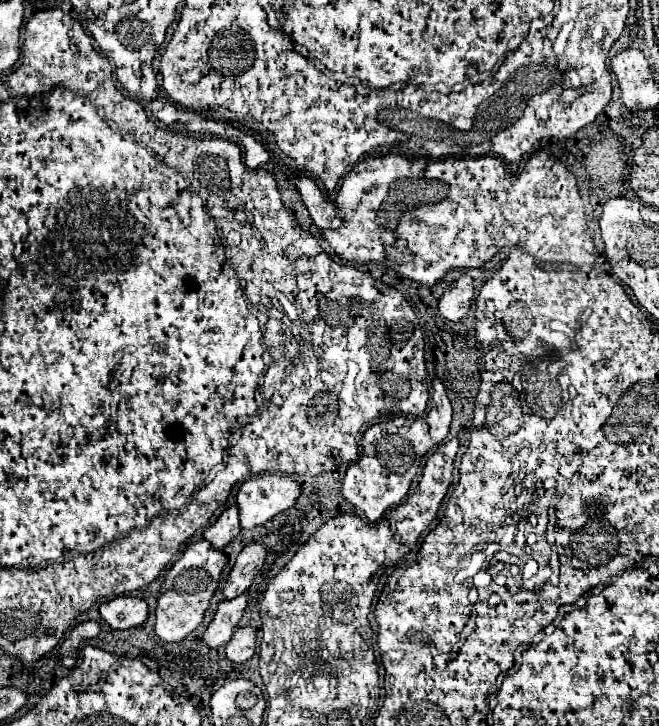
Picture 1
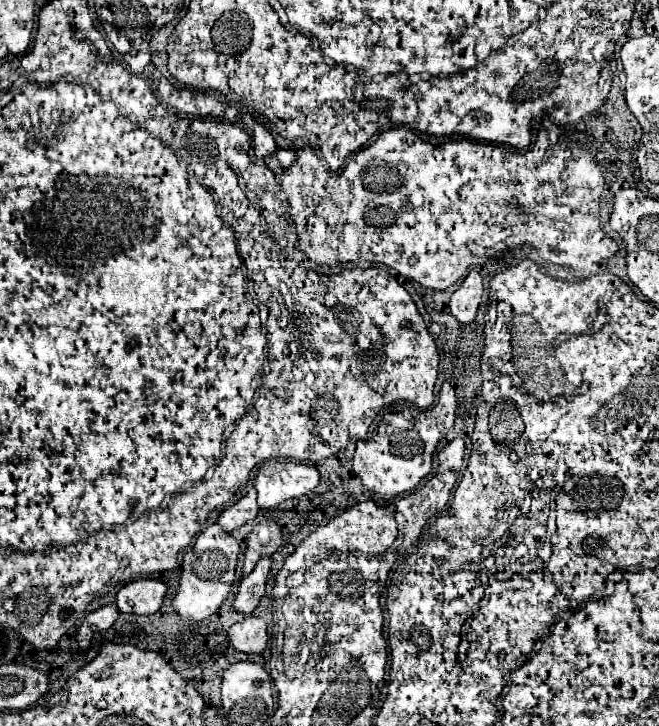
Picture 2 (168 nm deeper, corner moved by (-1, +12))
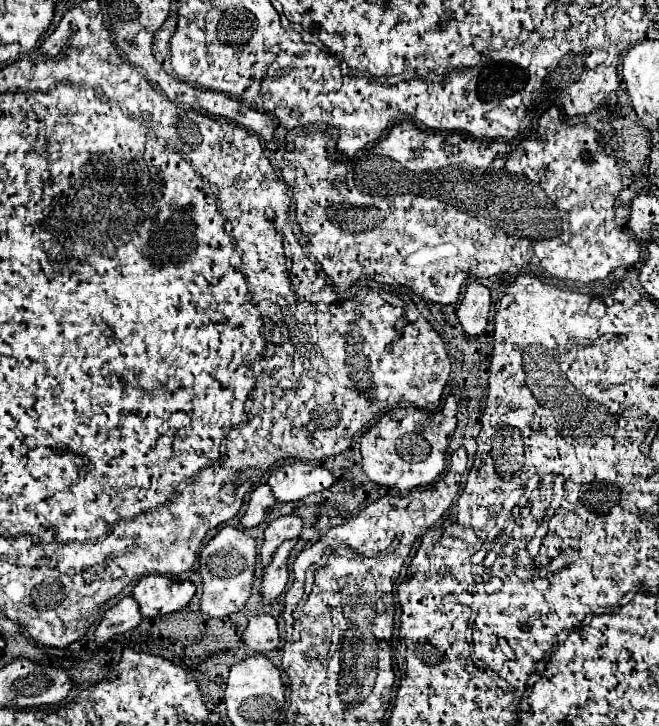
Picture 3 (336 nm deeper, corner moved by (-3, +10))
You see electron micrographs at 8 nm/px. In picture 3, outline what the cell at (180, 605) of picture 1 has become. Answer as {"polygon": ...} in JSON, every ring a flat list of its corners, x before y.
{"polygon":[[223,526,201,550,199,554,199,574,201,574,201,602,199,610,207,618,223,618,241,610,251,594,251,580,255,568,255,540,233,526]]}

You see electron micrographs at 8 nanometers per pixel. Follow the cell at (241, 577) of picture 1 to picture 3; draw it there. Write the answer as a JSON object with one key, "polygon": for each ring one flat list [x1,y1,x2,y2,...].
{"polygon":[[281,516,273,522,269,522,269,526,265,528,265,538,263,538,263,546,261,546,261,564,267,566,271,562,273,552,285,542,285,540,293,540,299,536,301,532,301,518,299,516]]}

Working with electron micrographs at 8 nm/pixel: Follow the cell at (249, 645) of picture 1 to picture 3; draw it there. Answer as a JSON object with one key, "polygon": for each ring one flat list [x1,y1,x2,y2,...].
{"polygon":[[251,616,249,626,241,634,241,642,257,654,265,654,277,648,279,630,277,622,271,616]]}

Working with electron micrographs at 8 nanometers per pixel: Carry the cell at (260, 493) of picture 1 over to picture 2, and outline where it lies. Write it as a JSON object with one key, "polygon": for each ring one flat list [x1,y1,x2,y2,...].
{"polygon":[[267,460,255,478,261,508,275,508,277,504,303,496,319,484,315,466,289,460]]}

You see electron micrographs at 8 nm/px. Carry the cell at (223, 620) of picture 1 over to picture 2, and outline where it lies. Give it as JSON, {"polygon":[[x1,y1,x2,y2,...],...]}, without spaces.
{"polygon":[[263,558,257,562,255,570,241,580,239,594,233,602,233,608,237,612,251,614,259,606,259,600,265,594,265,584,269,580,269,574,271,574,271,558]]}

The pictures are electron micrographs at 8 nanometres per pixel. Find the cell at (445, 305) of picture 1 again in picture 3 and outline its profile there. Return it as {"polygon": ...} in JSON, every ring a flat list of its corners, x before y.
{"polygon":[[479,282,467,284,465,296,459,302,459,310,457,310,457,318,467,334,475,336,475,334,481,334,485,330,489,306,491,306,489,288,479,284]]}

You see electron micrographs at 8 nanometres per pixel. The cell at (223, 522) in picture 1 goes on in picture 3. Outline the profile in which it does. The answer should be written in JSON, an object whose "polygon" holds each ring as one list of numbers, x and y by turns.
{"polygon":[[261,484,261,486,251,494,251,500,249,500,249,504,247,504,247,512,245,512,243,518,241,518,241,526,245,526,245,528,259,526,259,524,267,518,269,510,273,508,273,504,275,504,275,498,273,498,269,486,267,486,267,484]]}

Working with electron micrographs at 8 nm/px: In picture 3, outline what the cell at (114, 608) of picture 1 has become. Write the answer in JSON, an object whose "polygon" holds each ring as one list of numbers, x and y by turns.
{"polygon":[[143,576,133,588,133,598,139,604,143,616,165,616,169,612,181,610,189,604,195,594,191,582,181,582,169,576]]}

